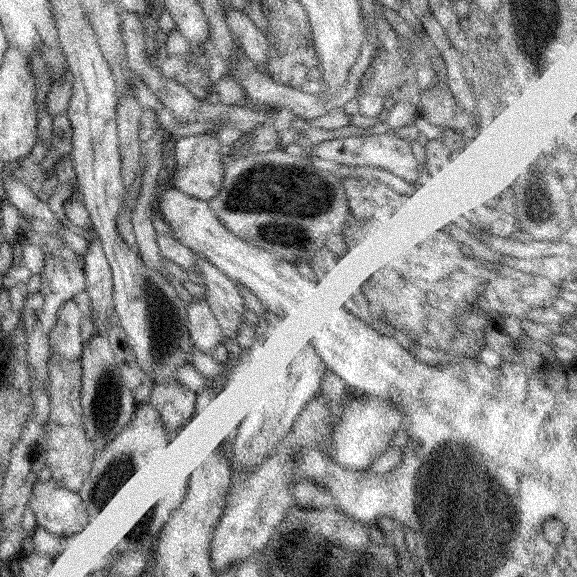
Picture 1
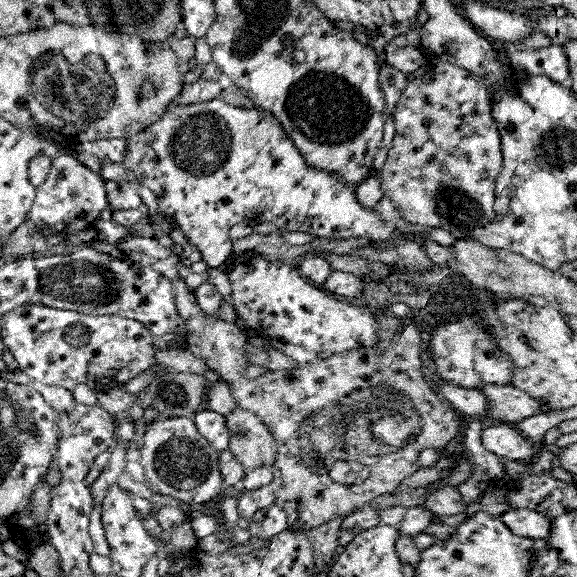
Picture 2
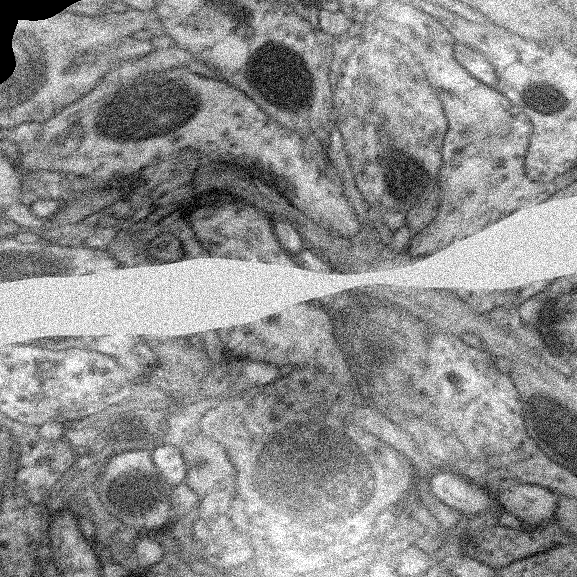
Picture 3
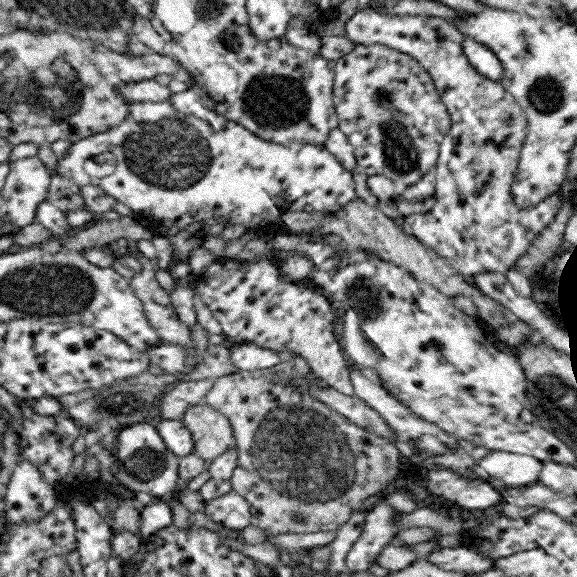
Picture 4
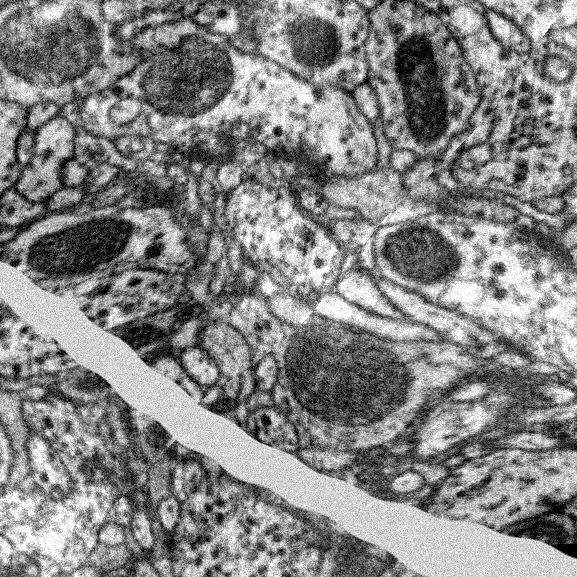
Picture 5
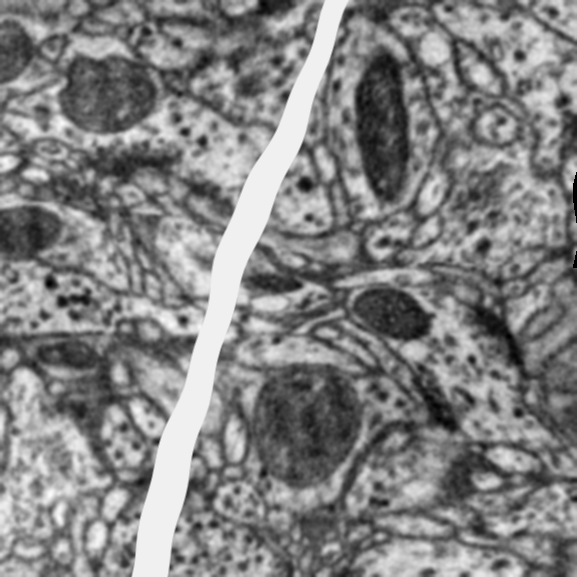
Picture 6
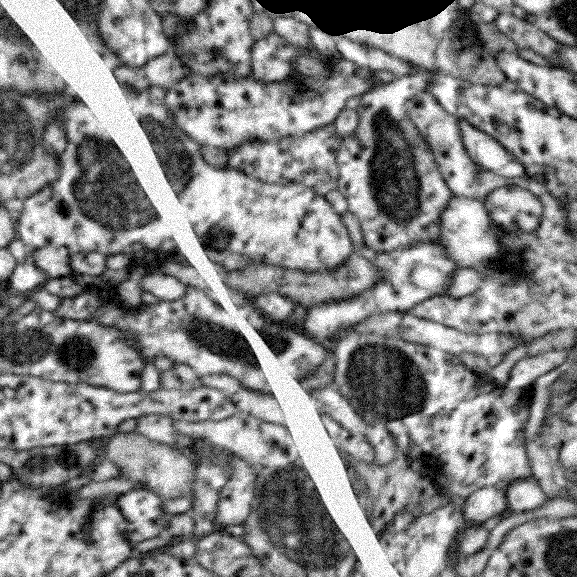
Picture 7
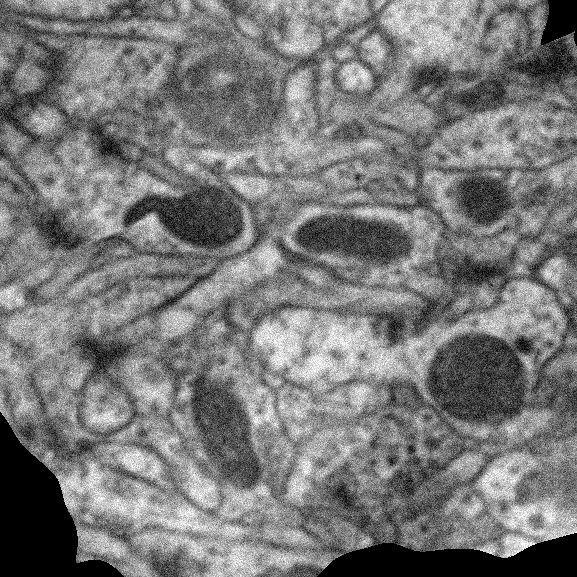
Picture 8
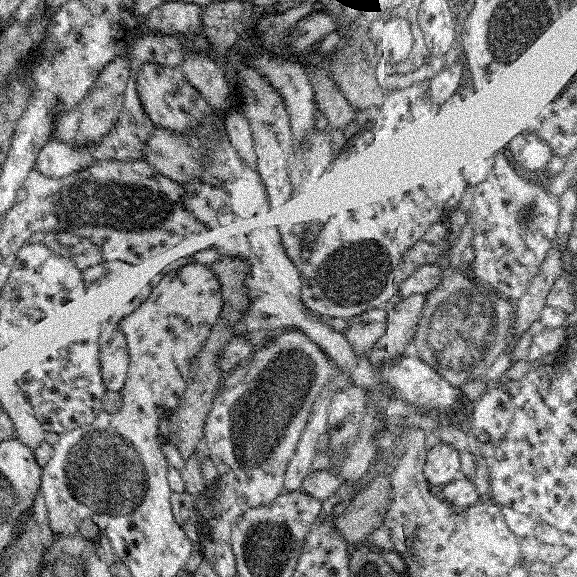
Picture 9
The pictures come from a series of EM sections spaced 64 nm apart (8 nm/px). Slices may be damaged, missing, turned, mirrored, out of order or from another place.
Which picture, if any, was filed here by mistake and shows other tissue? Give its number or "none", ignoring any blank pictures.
1

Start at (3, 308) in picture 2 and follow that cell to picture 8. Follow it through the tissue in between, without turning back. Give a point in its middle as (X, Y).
(479, 202)

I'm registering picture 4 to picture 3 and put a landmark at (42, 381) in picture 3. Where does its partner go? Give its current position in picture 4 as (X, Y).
(36, 353)

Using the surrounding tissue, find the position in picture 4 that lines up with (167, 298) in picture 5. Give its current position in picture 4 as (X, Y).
(142, 370)

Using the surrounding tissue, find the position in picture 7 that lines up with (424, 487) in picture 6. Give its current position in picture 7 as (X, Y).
(424, 562)

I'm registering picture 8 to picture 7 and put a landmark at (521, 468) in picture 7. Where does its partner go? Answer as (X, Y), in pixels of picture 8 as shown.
(13, 155)

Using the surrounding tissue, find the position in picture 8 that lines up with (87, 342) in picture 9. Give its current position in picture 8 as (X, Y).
(348, 429)

